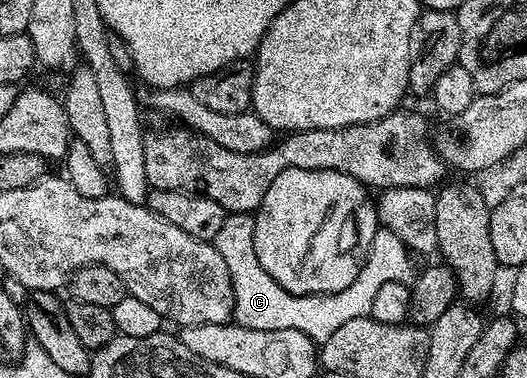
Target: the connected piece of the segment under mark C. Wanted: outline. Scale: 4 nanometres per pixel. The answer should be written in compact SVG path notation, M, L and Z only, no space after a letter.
M231 213L224 218L221 230L213 241L217 253L221 253L221 257L225 260L229 277L233 281L234 322L245 329L265 331L297 329L309 336L315 344L321 345L340 325L346 325L357 317L370 316L373 297L380 291L381 285L385 285L385 281L410 284L417 271L417 267L411 264L412 252L401 238L390 229L379 226L371 242L367 261L359 276L353 281L353 285L341 289L336 295L294 295L281 289L281 285L277 285L277 281L273 281L273 277L269 277L265 269L261 269L261 261L257 261L257 253L253 249L254 228L254 214Z

